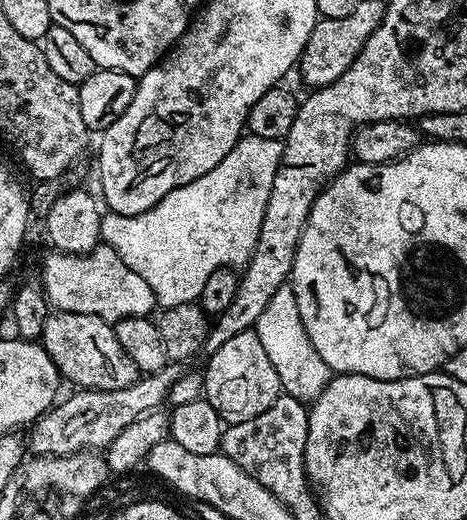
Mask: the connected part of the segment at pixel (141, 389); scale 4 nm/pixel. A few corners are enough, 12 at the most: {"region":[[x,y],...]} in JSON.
{"region":[[169,363],[121,391],[79,389],[30,426],[30,452],[106,450],[156,412],[184,371]]}

